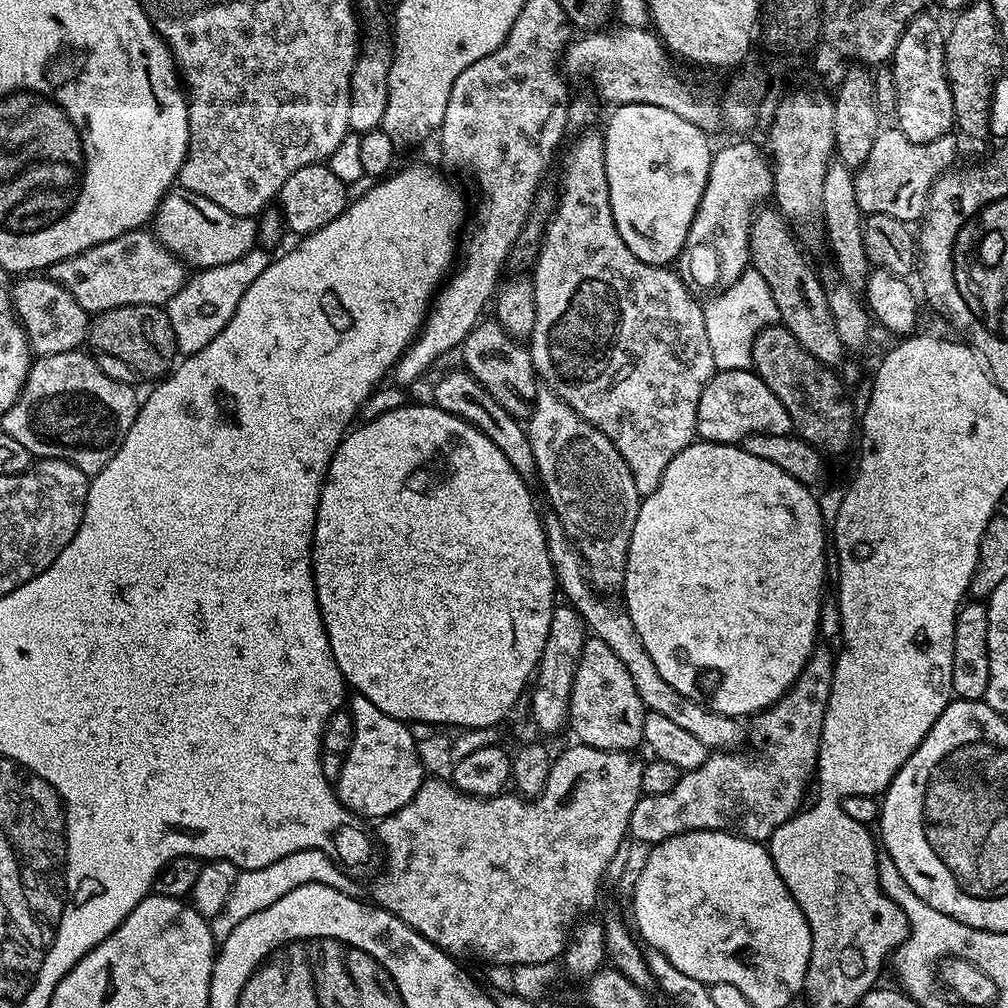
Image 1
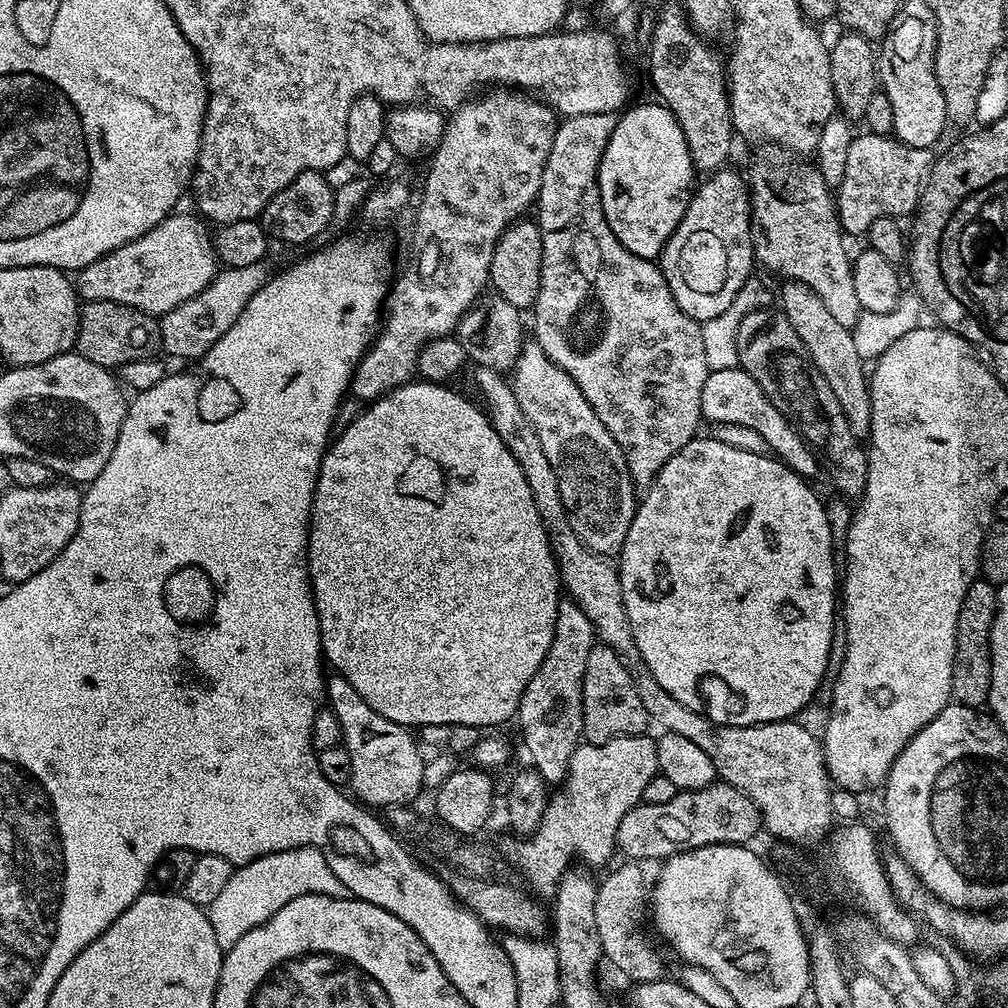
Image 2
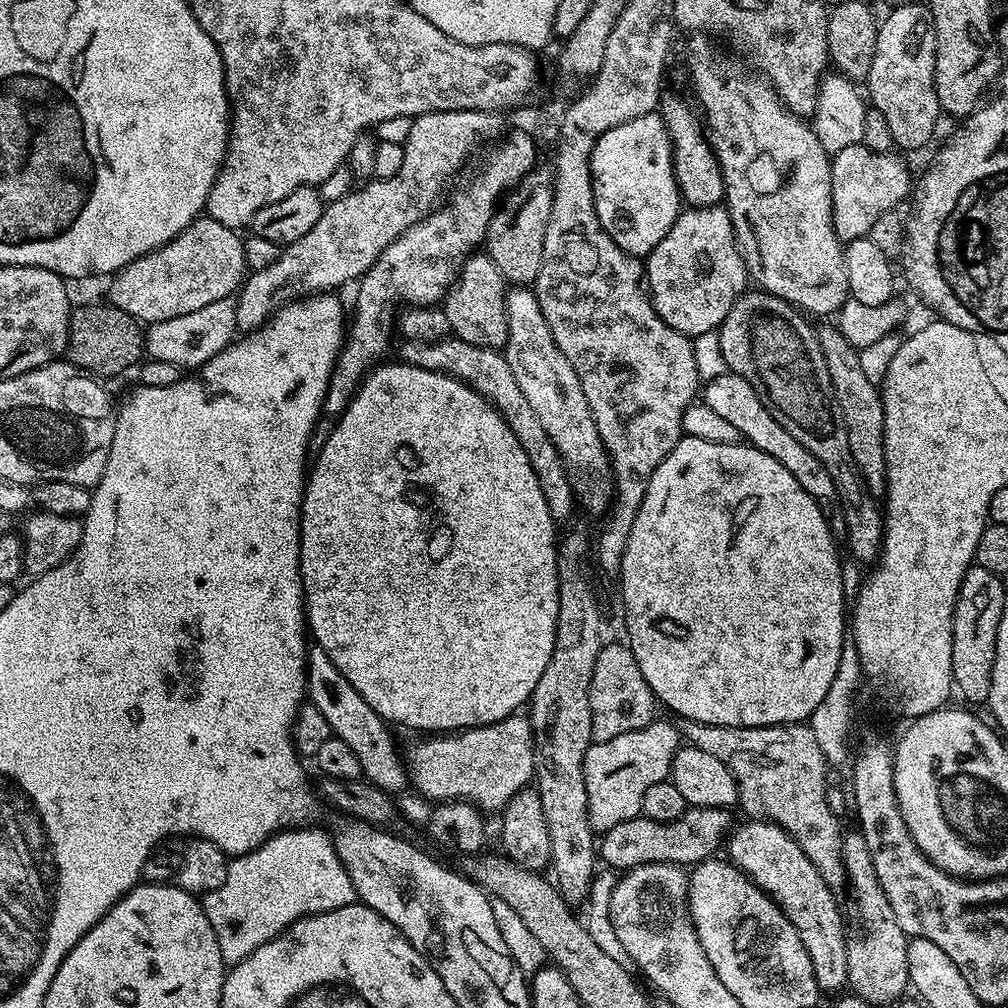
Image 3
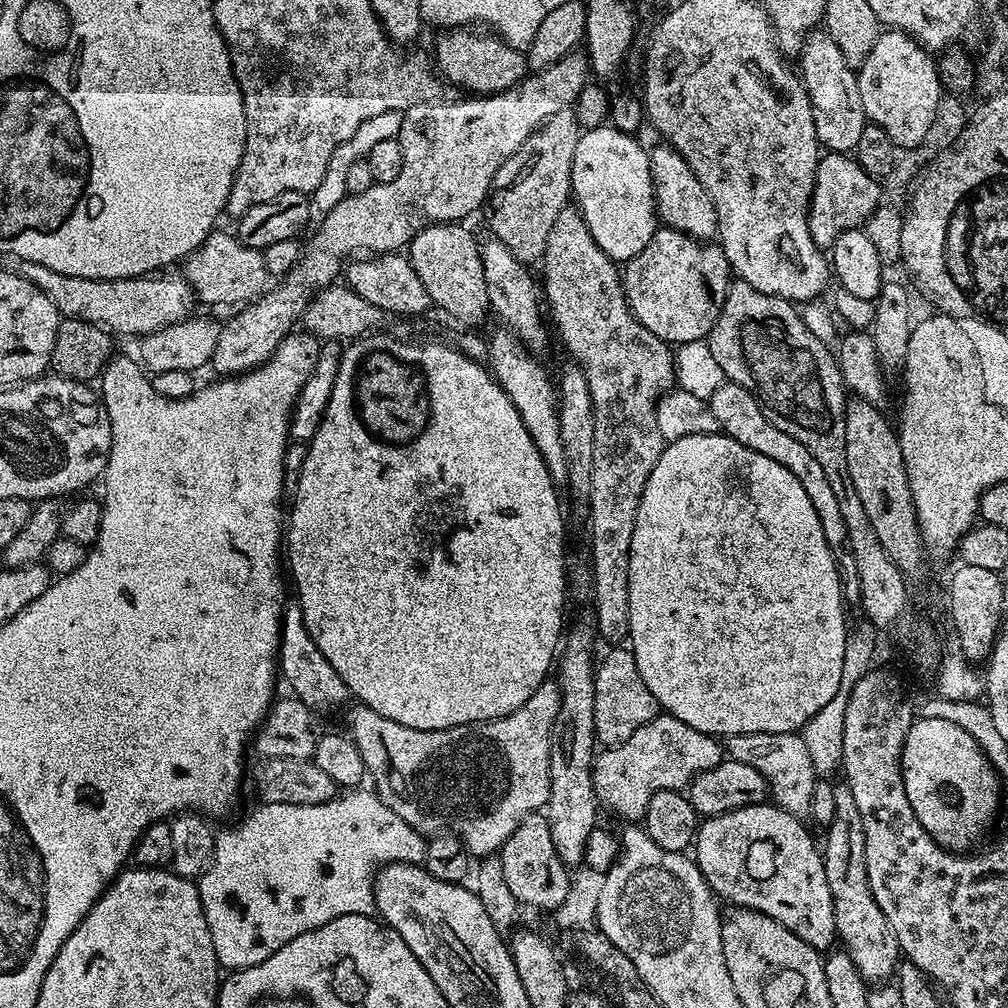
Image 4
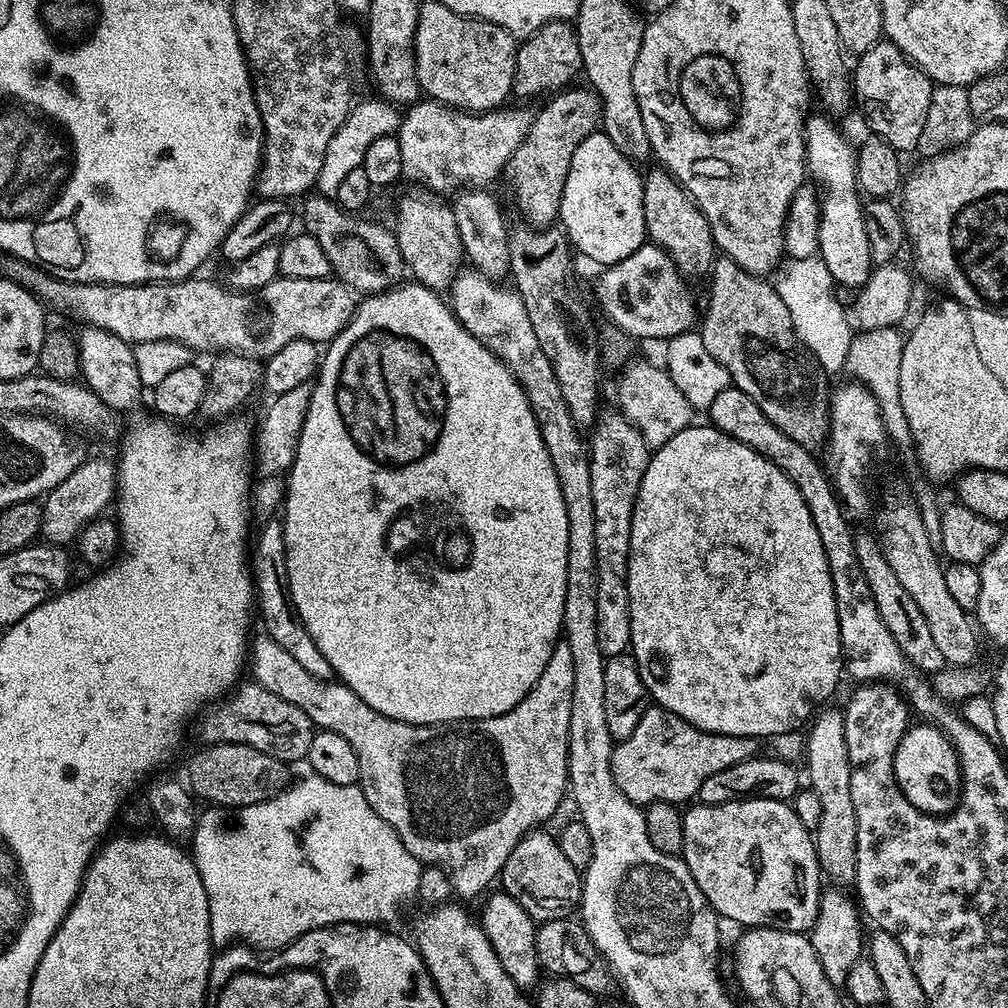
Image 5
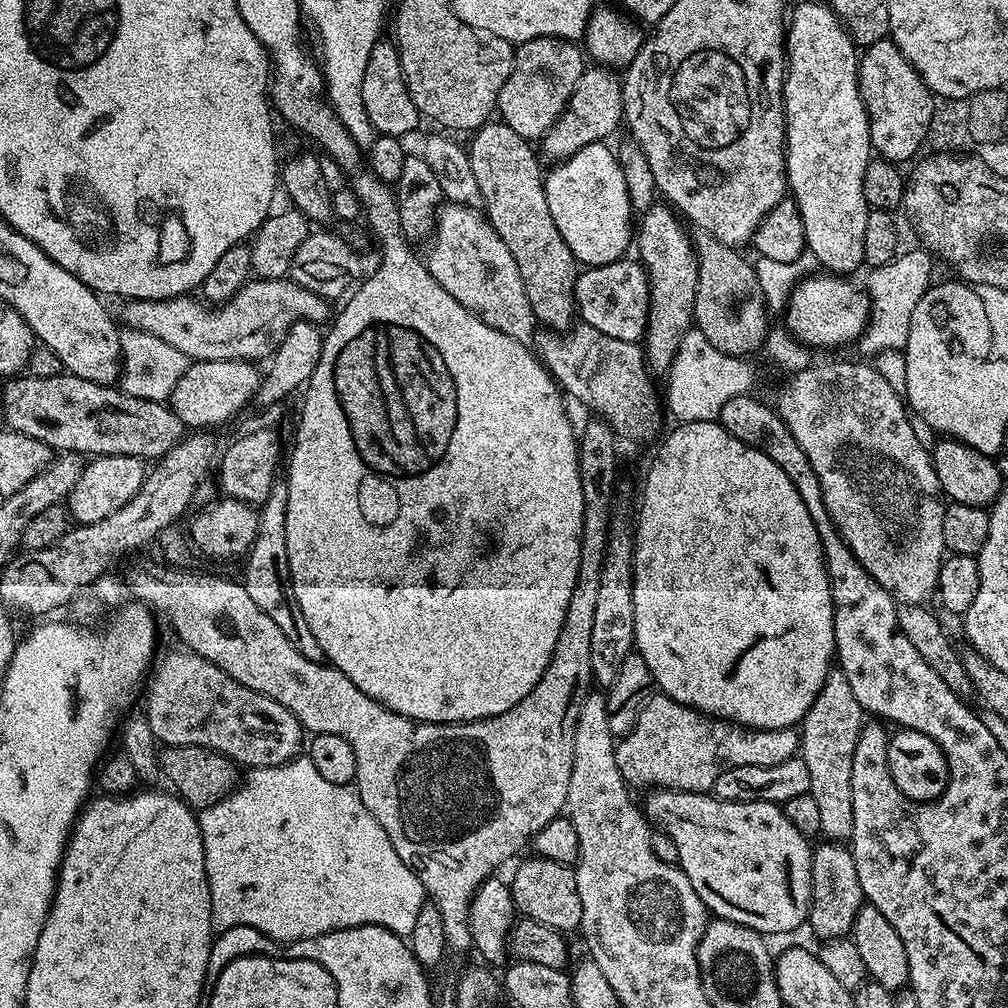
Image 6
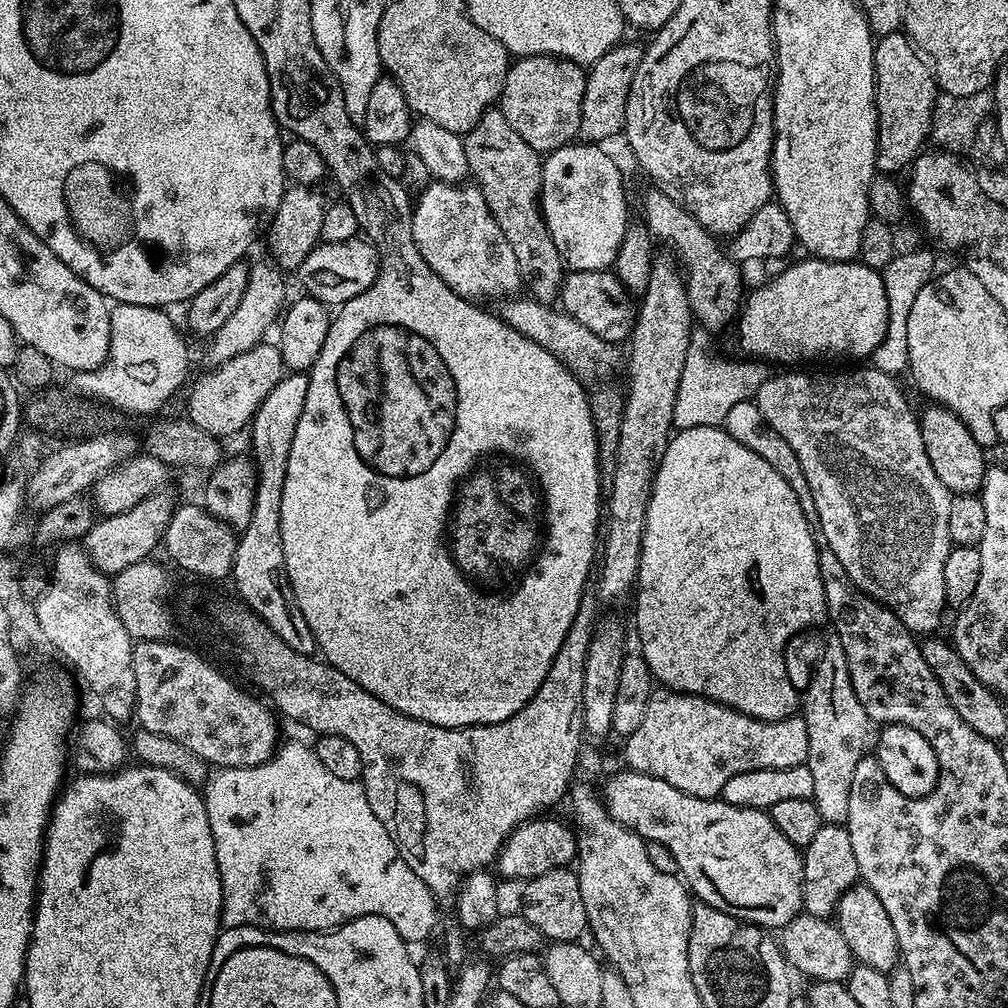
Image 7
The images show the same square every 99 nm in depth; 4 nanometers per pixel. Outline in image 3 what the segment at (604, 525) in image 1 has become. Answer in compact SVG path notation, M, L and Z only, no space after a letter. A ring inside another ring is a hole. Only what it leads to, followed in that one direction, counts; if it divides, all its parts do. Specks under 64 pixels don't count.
M512 286L507 289L506 322L508 340L504 343L502 351L506 362L510 362L510 370L514 370L518 387L530 402L534 414L538 414L546 434L550 434L550 442L554 442L562 458L564 469L568 472L568 480L572 483L573 493L578 497L579 507L581 504L590 515L603 517L611 509L616 494L616 477L612 470L612 460L598 434L598 426L592 417L590 402L586 402L586 394L582 394L582 382L578 382L578 374L574 374L574 366L570 366L566 354L558 350L558 342L554 342L554 334L550 334L550 326L546 326L542 306L538 306L538 298L531 287Z

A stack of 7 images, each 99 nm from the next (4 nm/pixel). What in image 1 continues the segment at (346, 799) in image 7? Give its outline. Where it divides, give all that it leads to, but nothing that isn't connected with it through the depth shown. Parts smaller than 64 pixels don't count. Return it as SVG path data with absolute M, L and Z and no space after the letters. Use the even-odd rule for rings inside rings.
M298 850L294 854L286 854L286 858L278 858L278 862L270 862L270 866L262 866L258 870L244 870L234 882L234 890L230 890L230 898L226 898L226 906L212 919L216 922L218 934L215 939L223 942L245 918L250 914L258 914L258 910L266 910L266 906L274 906L282 894L290 894L290 890L298 890L298 886L307 884L332 884L332 857L318 850Z

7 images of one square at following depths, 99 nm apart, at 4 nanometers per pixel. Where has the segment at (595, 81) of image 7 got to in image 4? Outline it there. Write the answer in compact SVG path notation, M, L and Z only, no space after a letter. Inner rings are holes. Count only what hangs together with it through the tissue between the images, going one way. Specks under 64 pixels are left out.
M572 108L554 114L544 121L536 131L518 146L518 150L500 167L500 172L492 179L492 191L486 201L488 224L492 227L491 235L502 241L506 250L518 258L518 262L529 266L543 261L546 242L550 238L550 230L554 230L554 222L558 222L558 214L569 207L572 196L572 167L574 166L574 150L578 147L578 138L582 131L580 120Z

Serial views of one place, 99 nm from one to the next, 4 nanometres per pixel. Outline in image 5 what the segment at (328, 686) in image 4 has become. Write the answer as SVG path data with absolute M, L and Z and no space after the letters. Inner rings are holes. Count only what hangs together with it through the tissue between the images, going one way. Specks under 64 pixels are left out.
M273 518L263 525L256 544L254 540L254 557L251 559L250 567L254 575L256 585L256 597L258 599L258 616L264 619L263 631L295 658L299 664L310 674L314 674L323 680L333 679L334 673L330 662L326 662L326 654L318 650L314 638L310 638L310 630L302 622L297 614L296 607L290 594L290 574L286 570L286 542L284 541L284 526L279 519Z

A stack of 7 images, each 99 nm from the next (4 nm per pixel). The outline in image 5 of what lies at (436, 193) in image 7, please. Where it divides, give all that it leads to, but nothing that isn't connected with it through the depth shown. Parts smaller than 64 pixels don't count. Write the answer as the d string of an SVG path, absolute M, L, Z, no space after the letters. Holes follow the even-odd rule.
M477 270L469 271L457 272L450 289L450 307L456 313L456 321L507 364L530 402L532 413L540 424L540 433L544 435L544 441L550 450L551 461L554 462L566 501L570 530L568 552L576 552L576 548L594 548L594 504L588 456L590 448L585 437L584 440L580 437L583 435L574 418L570 418L566 398L562 398L562 386L554 376L554 366L550 358L542 354L542 346L538 346L530 314L526 314L526 306L515 287L503 288L500 285L503 283L497 282L493 277Z

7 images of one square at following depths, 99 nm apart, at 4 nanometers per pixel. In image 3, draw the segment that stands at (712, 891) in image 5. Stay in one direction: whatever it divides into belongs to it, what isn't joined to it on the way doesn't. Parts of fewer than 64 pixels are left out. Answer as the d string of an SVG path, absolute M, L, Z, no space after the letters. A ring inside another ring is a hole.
M751 818L737 823L731 829L726 840L727 859L735 864L740 871L744 872L760 889L772 899L786 914L786 918L798 930L798 938L802 938L802 946L806 946L806 954L810 954L810 962L814 966L816 981L821 993L836 994L847 985L846 954L848 953L849 937L844 936L844 916L836 905L837 893L829 888L828 883L814 870L814 862L802 854L802 848L786 830L782 830L777 824L771 824L769 820L754 820Z

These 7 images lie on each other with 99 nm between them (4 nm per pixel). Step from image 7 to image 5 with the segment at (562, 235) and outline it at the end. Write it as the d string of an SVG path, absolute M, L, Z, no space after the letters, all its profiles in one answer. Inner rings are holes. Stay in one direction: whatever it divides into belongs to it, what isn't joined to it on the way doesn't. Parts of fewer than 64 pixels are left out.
M601 130L591 132L574 150L574 158L570 158L570 174L566 174L566 186L560 199L559 223L568 237L571 247L577 253L589 256L599 266L617 264L622 258L630 258L634 250L638 250L646 242L644 231L644 215L642 214L642 194L644 182L642 172L635 163L623 156L614 148L613 142Z

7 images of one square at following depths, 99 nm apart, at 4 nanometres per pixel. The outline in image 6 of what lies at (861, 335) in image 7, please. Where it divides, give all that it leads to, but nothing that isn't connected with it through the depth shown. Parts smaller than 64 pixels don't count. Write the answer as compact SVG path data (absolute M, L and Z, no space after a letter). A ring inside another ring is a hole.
M812 274L805 279L800 280L792 291L786 307L788 314L788 328L793 337L801 345L809 349L814 348L836 348L839 344L850 345L856 342L865 332L869 322L870 303L867 291L856 284L851 284L851 279L845 278L840 274Z

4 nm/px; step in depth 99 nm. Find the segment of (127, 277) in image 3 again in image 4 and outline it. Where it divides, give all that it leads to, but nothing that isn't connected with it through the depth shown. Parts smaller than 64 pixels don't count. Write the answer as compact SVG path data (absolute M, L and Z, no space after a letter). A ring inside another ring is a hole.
M214 230L206 242L182 264L182 276L192 286L195 299L204 304L236 304L251 302L269 287L270 277L259 248L251 248L236 239L231 231Z

